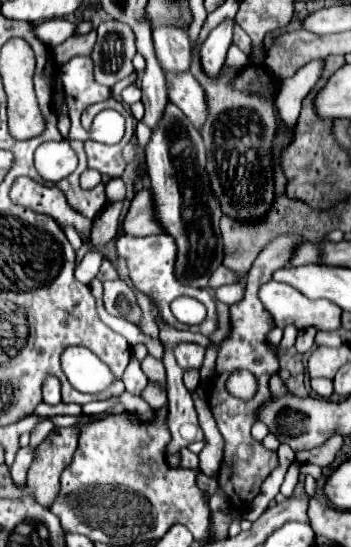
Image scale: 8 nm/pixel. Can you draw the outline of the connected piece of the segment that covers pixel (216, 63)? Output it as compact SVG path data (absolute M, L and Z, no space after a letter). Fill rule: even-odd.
M233 18L223 20L219 26L211 30L211 34L201 44L201 64L209 76L215 76L225 64L227 50L233 44L233 26Z

